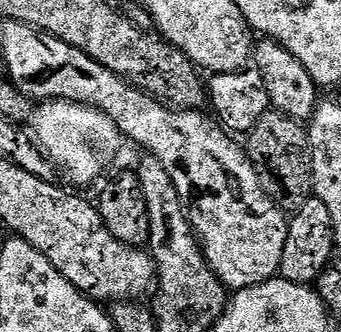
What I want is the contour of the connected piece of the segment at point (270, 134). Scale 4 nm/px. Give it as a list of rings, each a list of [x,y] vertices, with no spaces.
[[[269,109],[247,136],[246,154],[260,176],[264,192],[278,201],[281,208],[295,208],[298,201],[313,198],[312,153],[308,146],[308,132],[296,120]]]

